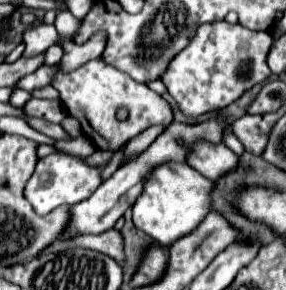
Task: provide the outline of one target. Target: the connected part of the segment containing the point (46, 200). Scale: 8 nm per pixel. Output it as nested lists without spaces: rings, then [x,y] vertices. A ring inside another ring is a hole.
[[[53,152],[45,158],[39,158],[35,174],[31,176],[27,188],[25,188],[25,198],[33,204],[37,214],[49,214],[61,204],[73,206],[75,202],[81,202],[91,196],[93,190],[97,190],[101,184],[101,172],[95,166],[85,164],[81,158],[75,158],[73,154],[65,152]]]

